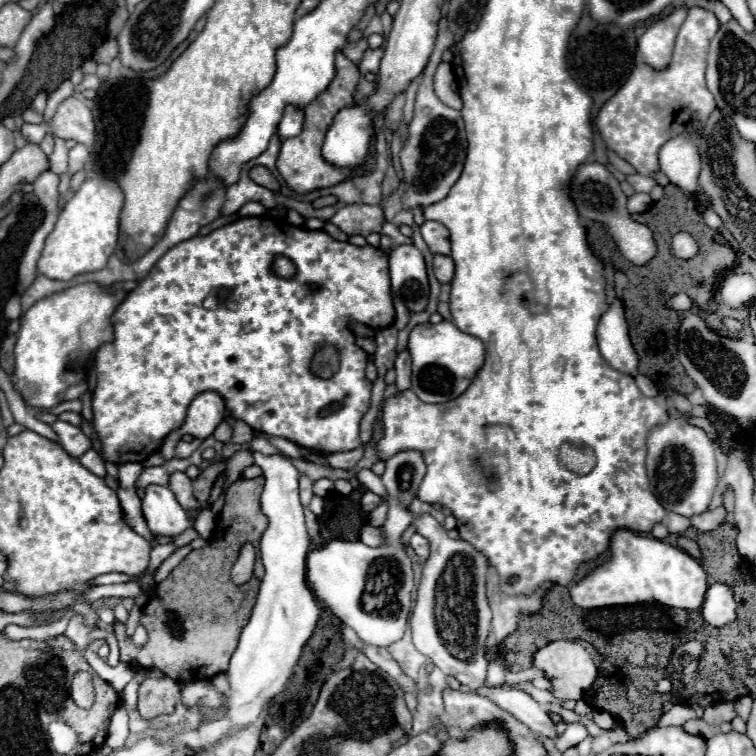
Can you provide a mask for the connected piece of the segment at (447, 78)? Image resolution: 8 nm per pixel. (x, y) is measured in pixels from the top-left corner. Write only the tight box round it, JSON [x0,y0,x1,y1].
[434,63,462,109]

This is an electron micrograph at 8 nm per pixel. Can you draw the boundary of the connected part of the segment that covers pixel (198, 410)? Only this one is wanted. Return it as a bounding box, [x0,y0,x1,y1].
[162,391,226,453]

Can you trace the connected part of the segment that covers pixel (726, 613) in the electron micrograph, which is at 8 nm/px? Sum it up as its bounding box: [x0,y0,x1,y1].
[702,583,736,627]

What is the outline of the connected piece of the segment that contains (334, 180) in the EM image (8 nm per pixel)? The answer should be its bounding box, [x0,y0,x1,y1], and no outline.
[278,51,376,193]

